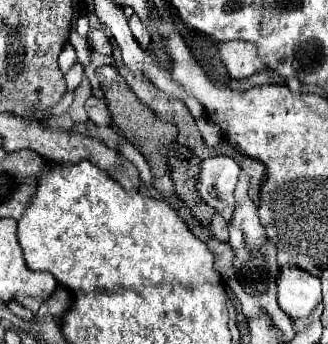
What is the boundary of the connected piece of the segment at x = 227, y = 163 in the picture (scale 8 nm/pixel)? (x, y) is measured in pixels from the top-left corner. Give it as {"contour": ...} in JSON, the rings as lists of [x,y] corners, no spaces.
{"contour":[[[217,155],[201,161],[197,191],[207,205],[223,215],[225,221],[231,219],[235,209],[233,191],[237,185],[237,177],[239,165],[227,155]]]}

